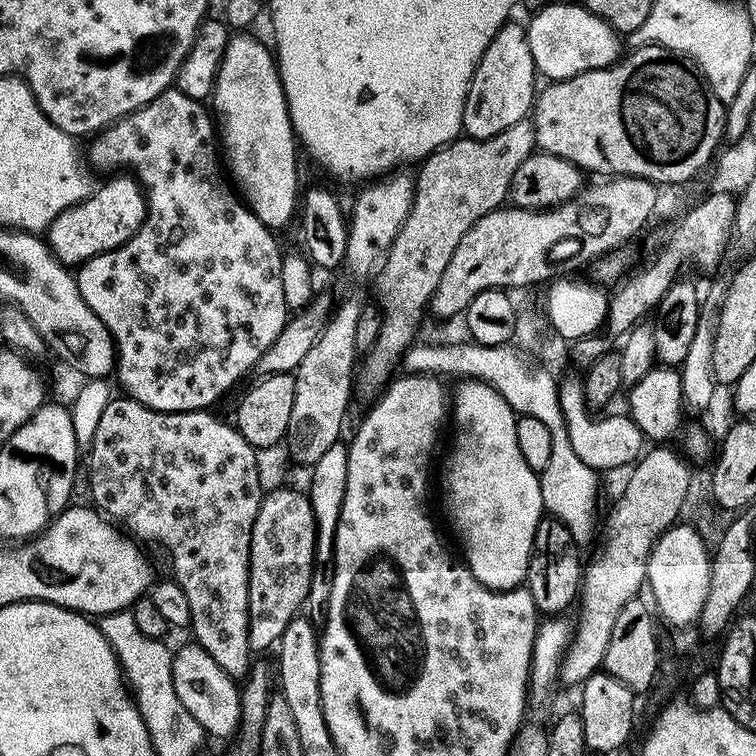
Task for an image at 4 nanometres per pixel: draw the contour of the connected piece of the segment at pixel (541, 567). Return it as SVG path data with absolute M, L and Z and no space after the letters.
M545 515L534 534L534 546L528 559L526 587L534 598L536 611L540 614L564 614L568 607L577 603L584 579L585 565L580 564L581 545L576 544L574 535L559 518Z

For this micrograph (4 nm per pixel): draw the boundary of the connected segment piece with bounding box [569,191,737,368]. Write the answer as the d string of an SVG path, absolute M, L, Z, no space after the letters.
M709 191L701 204L696 204L680 220L680 225L672 232L672 237L656 252L653 260L648 260L636 273L625 275L611 289L608 298L608 319L599 333L592 333L580 340L575 340L569 347L569 359L571 363L586 368L604 353L613 351L614 342L627 336L632 328L635 328L645 318L644 311L655 309L656 303L670 290L672 283L678 279L679 270L683 264L697 264L700 268L716 268L729 242L734 236L736 223L737 197L731 192Z

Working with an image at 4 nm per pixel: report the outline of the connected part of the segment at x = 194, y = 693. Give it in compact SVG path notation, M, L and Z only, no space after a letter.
M189 642L179 649L175 649L172 657L172 673L174 674L174 690L182 706L198 718L198 722L204 727L209 737L224 736L228 738L236 731L240 724L240 690L237 681L206 654L201 644Z

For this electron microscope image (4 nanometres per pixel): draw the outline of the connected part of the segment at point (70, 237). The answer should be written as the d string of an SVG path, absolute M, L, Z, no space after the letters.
M116 174L108 179L112 178L101 188L99 185L81 204L75 204L73 208L67 208L65 212L58 214L58 218L54 218L54 222L46 229L48 249L61 264L85 264L98 254L121 248L130 237L138 234L148 213L144 189L140 187L140 181L135 175Z

